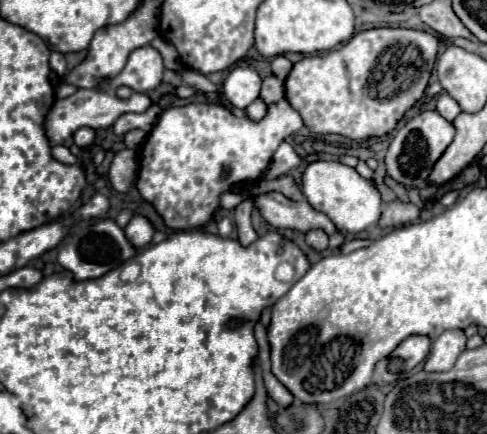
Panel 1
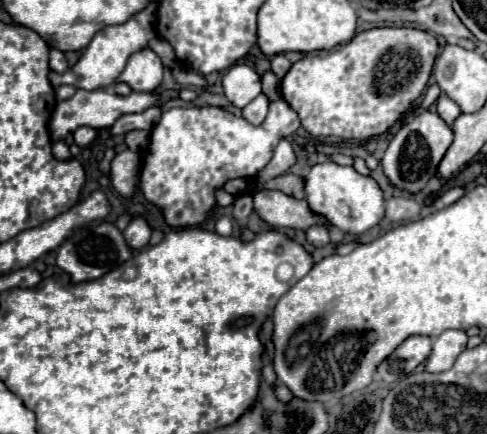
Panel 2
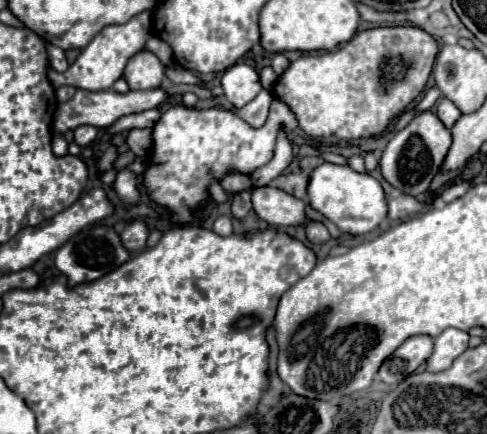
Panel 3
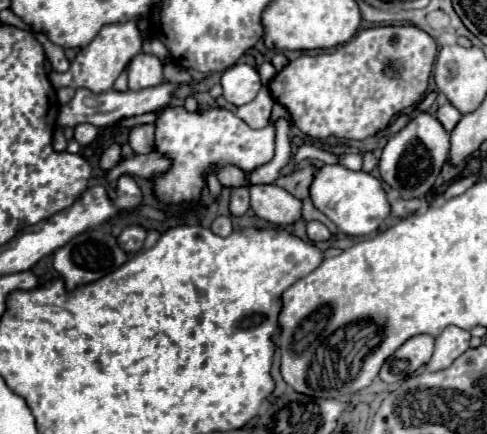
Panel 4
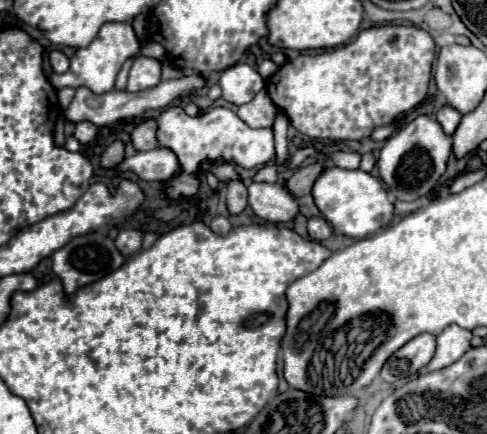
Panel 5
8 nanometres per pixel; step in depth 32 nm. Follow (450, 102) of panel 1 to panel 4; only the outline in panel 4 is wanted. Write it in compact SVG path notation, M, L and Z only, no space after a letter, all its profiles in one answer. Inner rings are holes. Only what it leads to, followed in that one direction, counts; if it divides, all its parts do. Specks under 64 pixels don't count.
M450 102L440 104L440 106L438 106L438 112L436 112L436 118L442 122L442 126L444 126L446 130L452 130L452 128L458 124L460 116L462 116L462 114L460 114Z

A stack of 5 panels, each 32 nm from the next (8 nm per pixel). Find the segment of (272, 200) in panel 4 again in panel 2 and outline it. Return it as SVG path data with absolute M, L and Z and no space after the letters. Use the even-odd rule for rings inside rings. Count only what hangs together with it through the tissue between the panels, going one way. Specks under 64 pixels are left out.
M262 190L254 194L254 208L262 220L272 228L300 228L308 230L312 224L324 224L330 228L326 216L316 214L306 200L296 200L278 190Z

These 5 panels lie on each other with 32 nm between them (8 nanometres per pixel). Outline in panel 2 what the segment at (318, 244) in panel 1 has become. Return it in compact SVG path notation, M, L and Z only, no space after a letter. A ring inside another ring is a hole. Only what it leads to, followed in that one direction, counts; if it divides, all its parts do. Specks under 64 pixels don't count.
M312 226L306 230L306 240L316 246L316 248L322 248L328 244L328 230L324 226Z

